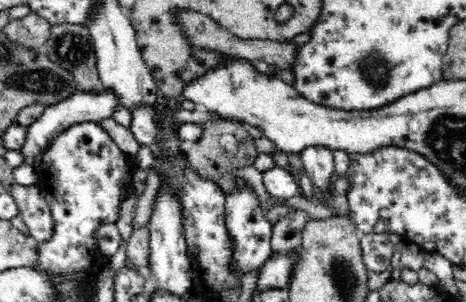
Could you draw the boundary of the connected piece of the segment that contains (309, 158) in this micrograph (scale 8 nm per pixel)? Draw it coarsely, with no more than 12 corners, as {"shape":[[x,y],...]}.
{"shape":[[321,145],[299,153],[303,170],[321,192],[334,176],[333,150]]}

